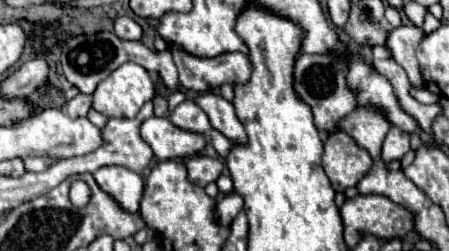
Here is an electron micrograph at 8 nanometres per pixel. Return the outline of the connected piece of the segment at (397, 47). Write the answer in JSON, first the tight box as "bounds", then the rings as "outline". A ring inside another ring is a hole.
{"bounds":[387,24,425,88],"outline":[[[409,24],[409,26],[395,28],[391,32],[391,36],[387,38],[387,48],[389,48],[391,56],[407,72],[407,76],[415,88],[423,88],[419,62],[415,60],[415,50],[421,44],[423,36],[425,36],[423,28]]]}

